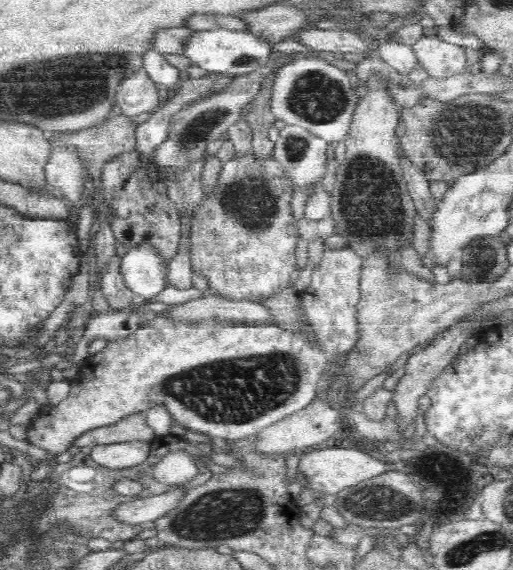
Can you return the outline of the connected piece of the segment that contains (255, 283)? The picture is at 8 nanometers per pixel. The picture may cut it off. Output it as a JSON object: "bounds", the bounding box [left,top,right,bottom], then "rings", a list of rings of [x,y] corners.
{"bounds":[191,150,302,302],"rings":[[[249,150],[245,152],[236,152],[235,156],[231,160],[221,164],[222,168],[219,172],[219,180],[215,189],[209,196],[203,196],[195,204],[192,210],[192,224],[191,224],[191,263],[194,274],[201,274],[208,280],[208,288],[217,292],[217,296],[222,296],[231,300],[248,300],[253,302],[261,302],[263,299],[273,297],[274,294],[285,290],[289,283],[289,276],[296,270],[296,257],[295,249],[297,248],[297,242],[302,235],[297,231],[295,226],[295,216],[293,216],[293,210],[291,209],[291,201],[293,200],[293,192],[297,185],[295,180],[288,176],[288,171],[283,168],[283,164],[277,164],[275,156],[265,156],[263,159],[259,155],[255,156],[255,151]]]}

